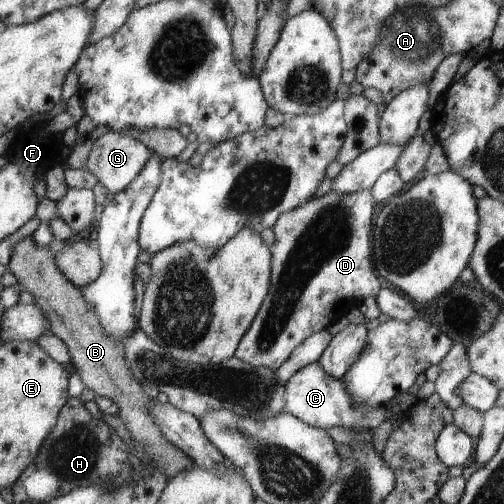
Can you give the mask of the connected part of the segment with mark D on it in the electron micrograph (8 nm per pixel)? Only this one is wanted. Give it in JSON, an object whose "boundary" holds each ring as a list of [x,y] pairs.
{"boundary":[[[370,189],[358,191],[352,195],[343,195],[341,192],[331,190],[324,196],[319,198],[312,197],[306,204],[294,210],[286,211],[279,216],[278,222],[272,227],[275,234],[275,241],[270,248],[273,253],[271,258],[271,288],[270,291],[268,291],[267,298],[264,299],[260,305],[258,314],[254,317],[250,328],[248,328],[246,334],[242,336],[242,340],[239,342],[239,348],[235,352],[234,357],[244,361],[246,364],[255,367],[266,367],[275,371],[294,354],[295,348],[298,347],[300,343],[303,343],[304,340],[326,329],[332,322],[336,322],[338,318],[344,316],[350,309],[359,308],[366,297],[372,296],[372,298],[374,298],[379,294],[380,282],[378,282],[378,278],[374,276],[372,262],[370,262],[370,254],[374,254],[373,244],[370,244],[370,236],[368,236],[368,234],[370,234],[370,228],[372,228],[372,216],[374,216],[374,199],[375,197],[372,196]]]}

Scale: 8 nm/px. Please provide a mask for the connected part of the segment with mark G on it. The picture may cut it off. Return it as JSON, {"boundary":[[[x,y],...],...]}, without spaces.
{"boundary":[[[116,130],[104,134],[95,141],[84,168],[95,174],[100,184],[108,188],[108,192],[115,195],[126,190],[140,176],[152,155],[153,152],[143,141],[136,140],[135,137],[124,135]]]}

